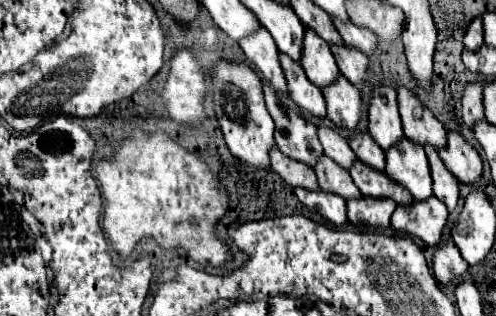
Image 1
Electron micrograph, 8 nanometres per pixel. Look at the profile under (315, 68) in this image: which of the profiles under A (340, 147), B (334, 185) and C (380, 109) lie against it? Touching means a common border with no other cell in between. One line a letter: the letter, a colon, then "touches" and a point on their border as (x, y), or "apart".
A: apart
B: apart
C: apart

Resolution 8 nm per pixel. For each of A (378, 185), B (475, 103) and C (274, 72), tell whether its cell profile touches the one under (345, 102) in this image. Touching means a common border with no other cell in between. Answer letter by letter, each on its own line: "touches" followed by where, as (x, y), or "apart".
A: apart
B: apart
C: apart

